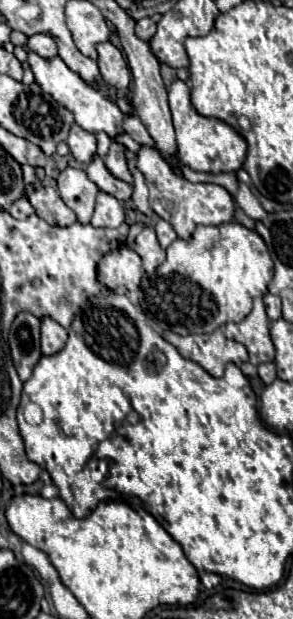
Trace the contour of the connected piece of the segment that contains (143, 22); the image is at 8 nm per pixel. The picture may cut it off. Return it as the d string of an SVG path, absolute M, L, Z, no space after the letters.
M141 18L137 20L135 24L135 34L141 38L141 40L149 40L153 34L155 34L155 22L151 18Z

